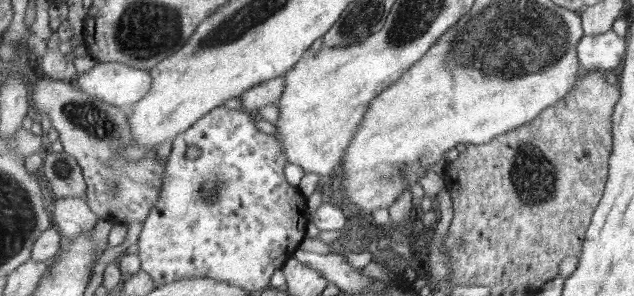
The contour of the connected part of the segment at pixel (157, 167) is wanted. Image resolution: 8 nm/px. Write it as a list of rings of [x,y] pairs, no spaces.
[[[48,77],[39,78],[35,82],[35,90],[31,93],[31,100],[33,108],[39,114],[43,113],[49,116],[51,125],[59,134],[63,150],[67,154],[75,156],[77,162],[82,166],[84,178],[88,184],[84,197],[91,206],[91,210],[101,219],[106,219],[106,215],[109,214],[108,220],[122,222],[125,226],[132,225],[133,222],[144,223],[161,198],[167,162],[157,160],[157,150],[149,152],[145,158],[131,159],[131,161],[119,155],[125,148],[133,146],[133,142],[135,142],[130,121],[131,108],[122,108],[103,102],[96,96],[81,90],[74,82],[58,81]]]

